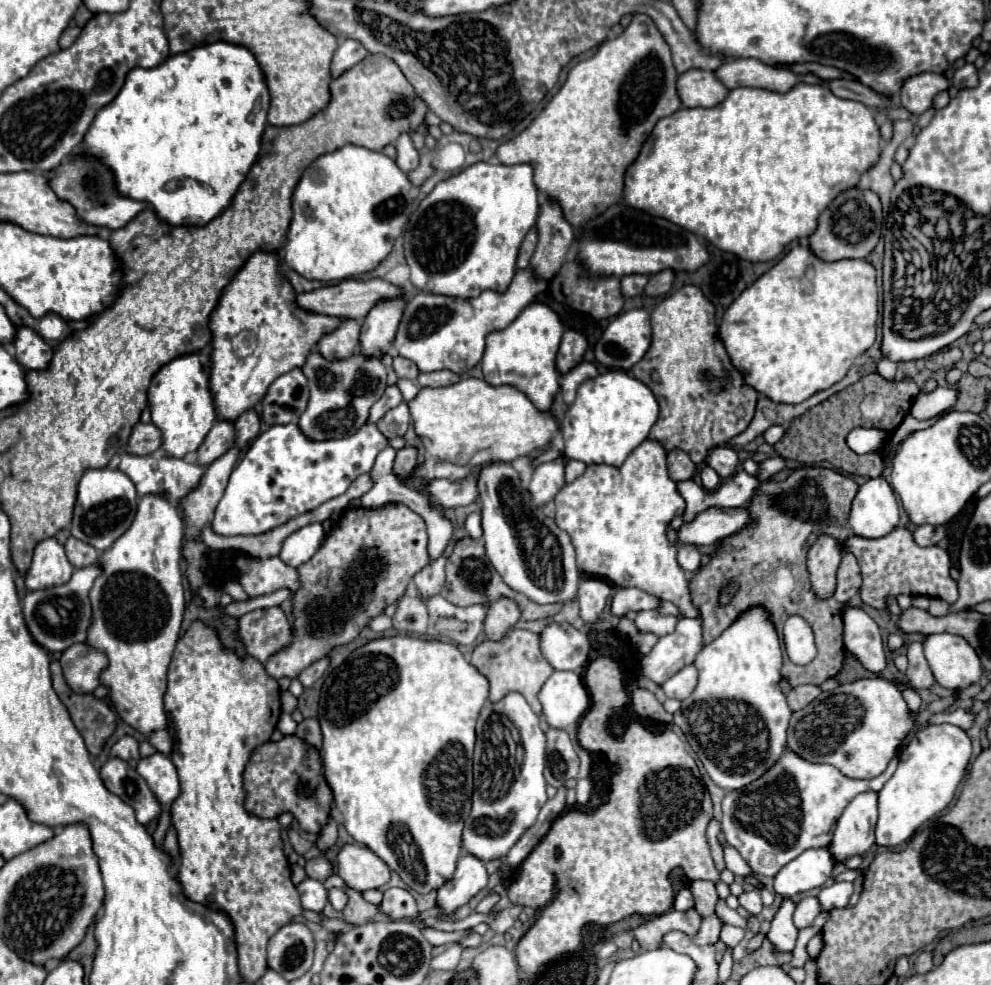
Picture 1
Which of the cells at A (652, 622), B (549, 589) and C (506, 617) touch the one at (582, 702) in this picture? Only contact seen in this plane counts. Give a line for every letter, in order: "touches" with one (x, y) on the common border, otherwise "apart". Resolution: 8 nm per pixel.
A: apart
B: apart
C: apart

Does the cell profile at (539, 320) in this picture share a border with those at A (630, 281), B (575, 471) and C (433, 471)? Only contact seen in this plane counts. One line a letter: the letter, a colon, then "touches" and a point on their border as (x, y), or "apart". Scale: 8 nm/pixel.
A: apart
B: apart
C: touches (515, 388)

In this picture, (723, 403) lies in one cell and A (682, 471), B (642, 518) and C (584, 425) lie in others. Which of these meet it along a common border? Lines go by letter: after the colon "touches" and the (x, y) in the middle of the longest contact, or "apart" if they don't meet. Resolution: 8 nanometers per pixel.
A: touches (687, 454)
B: touches (660, 442)
C: touches (655, 398)

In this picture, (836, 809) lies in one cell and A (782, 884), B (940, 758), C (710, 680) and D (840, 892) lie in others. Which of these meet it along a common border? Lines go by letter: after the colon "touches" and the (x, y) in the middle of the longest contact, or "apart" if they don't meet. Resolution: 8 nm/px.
A: touches (797, 856)
B: touches (890, 776)
C: touches (758, 776)
D: apart

